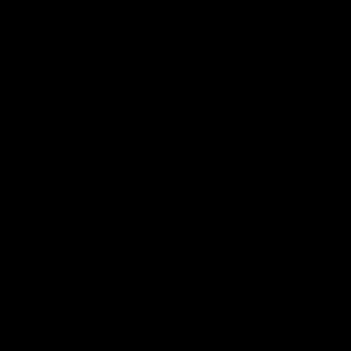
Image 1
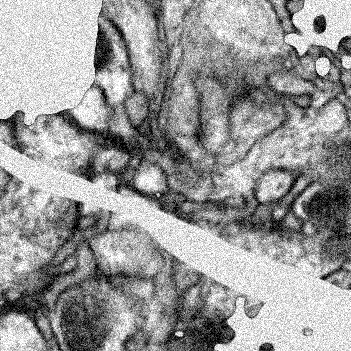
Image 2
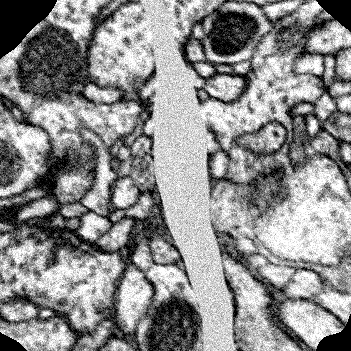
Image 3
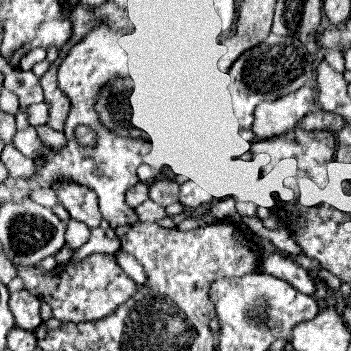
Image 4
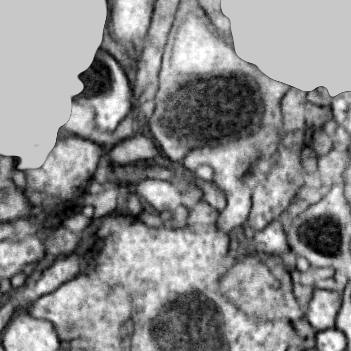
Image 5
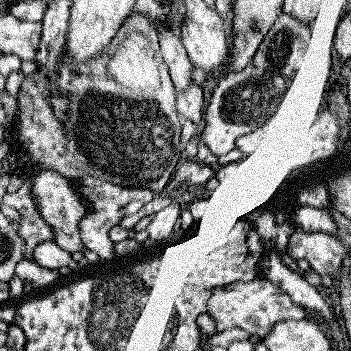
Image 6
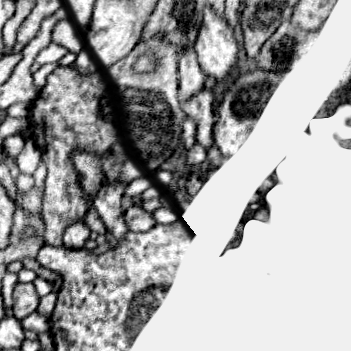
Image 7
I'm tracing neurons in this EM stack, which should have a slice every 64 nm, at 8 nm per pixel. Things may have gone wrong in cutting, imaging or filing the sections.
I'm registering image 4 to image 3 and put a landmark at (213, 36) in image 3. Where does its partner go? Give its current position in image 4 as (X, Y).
(44, 242)

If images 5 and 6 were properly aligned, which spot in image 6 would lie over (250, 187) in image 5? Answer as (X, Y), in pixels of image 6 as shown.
(81, 212)

